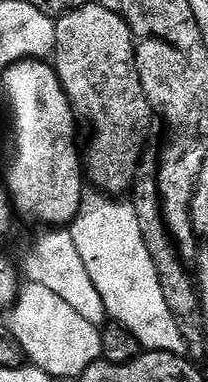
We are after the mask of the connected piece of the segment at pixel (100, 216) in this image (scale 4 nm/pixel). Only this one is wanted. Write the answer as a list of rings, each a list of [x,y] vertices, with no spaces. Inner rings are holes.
[[[87,192],[69,229],[89,277],[97,284],[97,292],[101,292],[108,315],[129,328],[144,351],[186,355],[181,328],[177,328],[177,320],[173,320],[173,312],[169,312],[169,304],[165,296],[161,296],[161,284],[153,260],[149,260],[149,248],[145,248],[141,227],[137,225],[135,207],[102,192]]]

